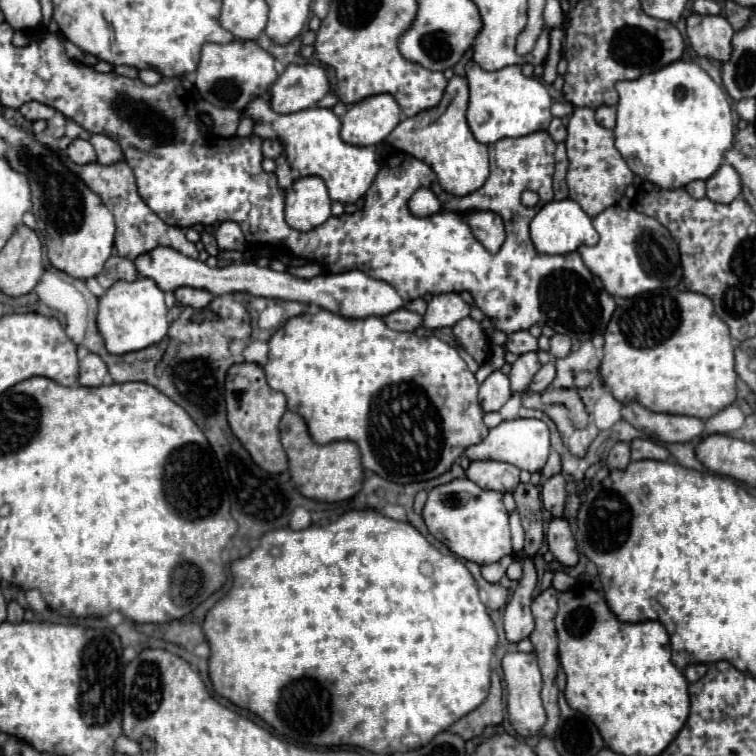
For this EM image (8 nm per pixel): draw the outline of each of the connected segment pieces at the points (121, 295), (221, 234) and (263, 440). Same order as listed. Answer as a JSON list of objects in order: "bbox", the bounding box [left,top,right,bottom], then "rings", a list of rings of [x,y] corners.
[{"bbox":[97,278,174,354],"rings":[[[139,278],[135,282],[119,280],[99,298],[97,328],[109,354],[127,354],[161,342],[169,330],[167,315],[173,317],[174,314],[167,314],[163,292],[151,278]]]},{"bbox":[215,222,245,250],"rings":[[[223,222],[215,230],[215,240],[219,244],[219,250],[245,250],[245,238],[241,228],[235,222]]]},{"bbox":[225,362,287,474],"rings":[[[247,362],[231,366],[225,382],[225,404],[227,404],[229,426],[243,444],[243,448],[251,454],[253,462],[271,474],[287,470],[287,456],[279,442],[279,420],[287,410],[285,396],[267,386],[263,368]]]}]

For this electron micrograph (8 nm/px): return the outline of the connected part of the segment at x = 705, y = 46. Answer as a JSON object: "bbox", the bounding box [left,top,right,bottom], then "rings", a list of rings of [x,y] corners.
{"bbox":[687,16,733,64],"rings":[[[699,16],[687,18],[687,36],[693,50],[717,64],[729,62],[733,54],[733,28],[723,16]]]}

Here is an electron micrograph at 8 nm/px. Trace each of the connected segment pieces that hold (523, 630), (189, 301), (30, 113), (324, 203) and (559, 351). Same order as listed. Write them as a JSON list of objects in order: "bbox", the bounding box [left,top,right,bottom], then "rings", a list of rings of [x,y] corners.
[{"bbox":[503,556,537,642],"rings":[[[523,556],[521,564],[523,564],[523,578],[519,580],[503,614],[505,636],[509,642],[519,642],[521,638],[529,638],[529,634],[535,628],[531,602],[533,602],[533,590],[537,584],[537,570],[531,556]]]},{"bbox":[175,288,215,308],"rings":[[[177,288],[175,290],[175,298],[177,302],[181,302],[183,306],[191,306],[191,308],[205,308],[209,306],[209,302],[215,298],[211,292],[207,290],[197,290],[197,288]]]},{"bbox":[19,102,51,120],"rings":[[[29,102],[29,104],[25,104],[19,112],[21,112],[25,118],[29,118],[29,120],[39,120],[39,118],[47,120],[47,116],[51,116],[51,114],[47,114],[47,112],[51,112],[51,110],[47,110],[47,106],[39,108],[39,102]]]},{"bbox":[285,178,331,232],"rings":[[[297,178],[285,192],[285,222],[291,228],[307,232],[321,226],[329,216],[331,198],[321,178]]]},{"bbox":[549,334,571,358],"rings":[[[555,334],[551,338],[551,350],[549,354],[553,358],[561,358],[561,356],[567,356],[571,352],[571,338],[567,334]]]}]

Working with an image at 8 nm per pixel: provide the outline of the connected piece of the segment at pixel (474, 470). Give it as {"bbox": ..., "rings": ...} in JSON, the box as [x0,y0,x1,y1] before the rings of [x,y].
{"bbox":[467,460,519,494],"rings":[[[483,460],[483,462],[471,462],[467,468],[467,478],[473,480],[483,490],[495,490],[501,494],[513,492],[519,486],[519,468],[507,462],[495,462],[495,460]]]}

